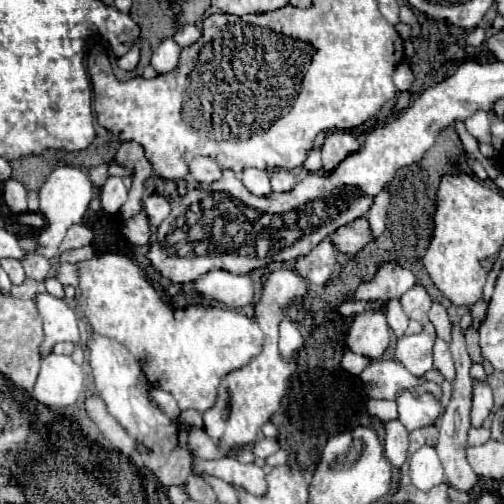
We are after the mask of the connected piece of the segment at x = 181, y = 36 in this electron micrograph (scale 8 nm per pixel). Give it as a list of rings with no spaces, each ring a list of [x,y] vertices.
[[[187,25],[185,29],[181,29],[181,31],[177,31],[177,33],[173,35],[173,41],[175,41],[179,47],[189,47],[189,45],[193,45],[199,37],[201,37],[201,31],[199,31],[195,25]]]

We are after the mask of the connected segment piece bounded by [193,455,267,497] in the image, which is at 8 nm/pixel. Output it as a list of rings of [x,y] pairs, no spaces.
[[[231,455],[221,457],[221,459],[211,459],[211,461],[193,457],[193,473],[219,477],[219,479],[231,483],[233,487],[241,487],[247,493],[257,495],[257,497],[265,495],[265,491],[267,491],[267,481],[265,481],[263,469],[255,463],[243,465]]]

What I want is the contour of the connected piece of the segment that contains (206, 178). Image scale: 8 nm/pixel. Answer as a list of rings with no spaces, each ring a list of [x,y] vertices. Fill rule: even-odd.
[[[193,157],[189,161],[189,173],[195,181],[203,185],[211,185],[221,175],[221,167],[211,157]]]

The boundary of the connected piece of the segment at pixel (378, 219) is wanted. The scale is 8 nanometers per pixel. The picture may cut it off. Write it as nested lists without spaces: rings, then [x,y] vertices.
[[[381,191],[379,195],[375,195],[371,209],[367,211],[367,221],[371,227],[371,237],[377,239],[383,231],[385,231],[385,219],[387,219],[387,203],[389,203],[389,195],[387,191]]]

